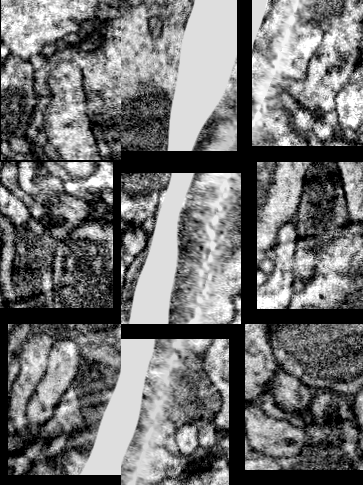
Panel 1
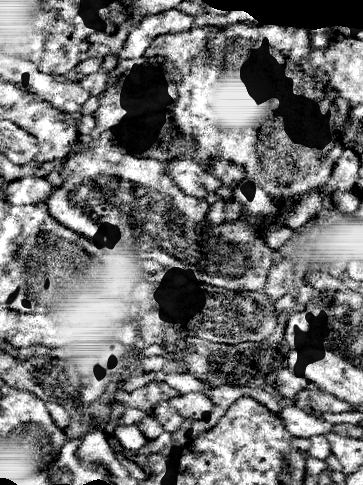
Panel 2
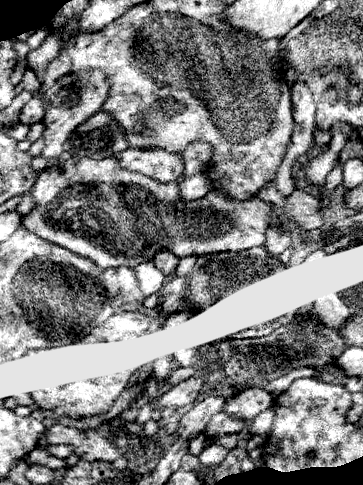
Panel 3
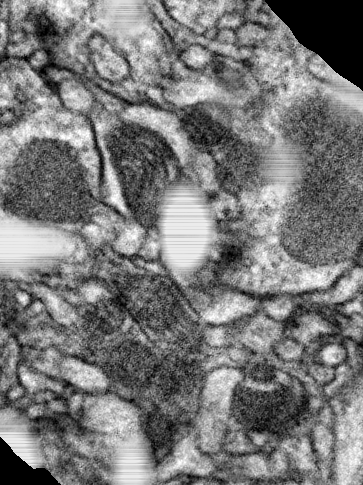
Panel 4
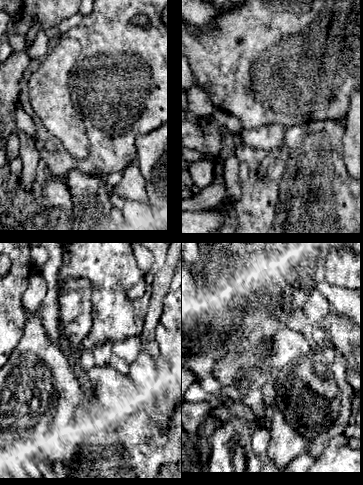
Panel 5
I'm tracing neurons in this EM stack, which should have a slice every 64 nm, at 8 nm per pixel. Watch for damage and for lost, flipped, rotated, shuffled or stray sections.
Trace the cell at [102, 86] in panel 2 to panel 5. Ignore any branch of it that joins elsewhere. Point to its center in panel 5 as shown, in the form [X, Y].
[143, 371]

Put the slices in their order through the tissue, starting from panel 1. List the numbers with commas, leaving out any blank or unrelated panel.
1, 2, 3, 4, 5

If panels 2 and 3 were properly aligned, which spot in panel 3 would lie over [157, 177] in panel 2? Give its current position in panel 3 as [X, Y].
[129, 170]

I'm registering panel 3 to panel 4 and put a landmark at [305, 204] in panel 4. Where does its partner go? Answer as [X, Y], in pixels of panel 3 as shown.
[211, 106]

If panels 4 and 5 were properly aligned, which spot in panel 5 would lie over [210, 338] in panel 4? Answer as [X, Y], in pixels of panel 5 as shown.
[315, 307]

